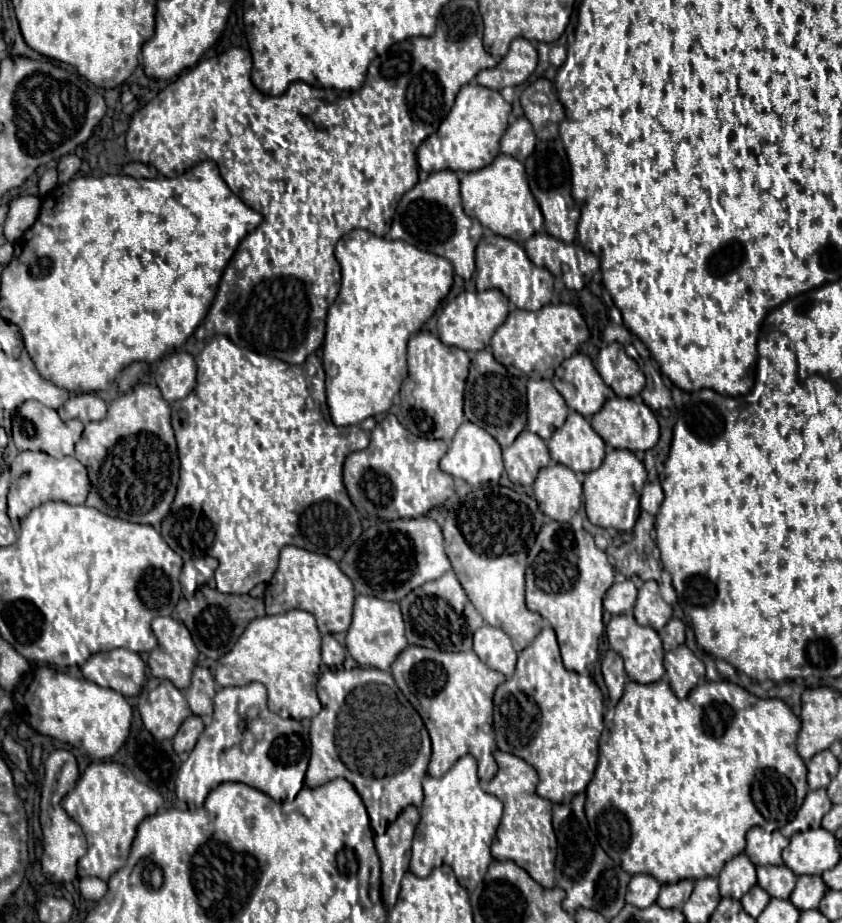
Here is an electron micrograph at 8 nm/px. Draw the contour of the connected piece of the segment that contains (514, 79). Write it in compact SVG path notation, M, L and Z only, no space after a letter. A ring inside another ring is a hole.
M516 38L510 44L508 54L498 62L498 66L492 70L482 70L476 76L476 82L490 90L518 86L534 72L536 62L538 62L538 54L532 42L528 42L526 38Z

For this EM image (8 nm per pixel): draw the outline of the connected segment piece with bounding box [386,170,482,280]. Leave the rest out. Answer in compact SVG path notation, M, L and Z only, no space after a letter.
M440 170L430 174L424 182L418 182L402 196L386 238L404 240L418 250L438 254L452 262L460 278L470 280L474 274L474 250L482 238L482 224L476 218L468 218L462 210L458 174L452 170Z

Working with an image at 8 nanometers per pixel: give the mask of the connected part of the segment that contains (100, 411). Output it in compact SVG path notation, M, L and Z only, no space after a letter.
M76 394L64 406L58 408L62 420L78 418L82 424L102 420L106 416L106 402L96 394Z

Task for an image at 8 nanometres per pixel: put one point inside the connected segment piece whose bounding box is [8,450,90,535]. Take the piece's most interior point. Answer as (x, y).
(35, 478)

